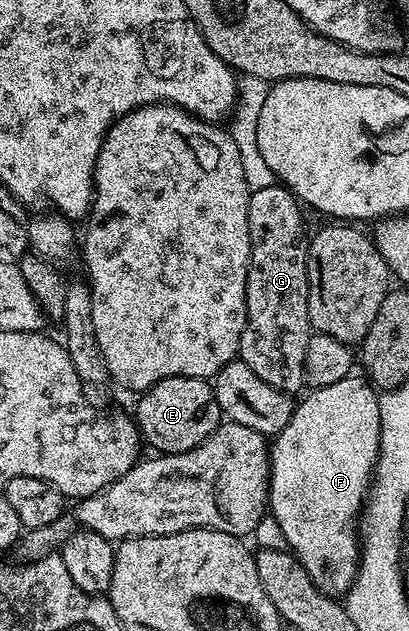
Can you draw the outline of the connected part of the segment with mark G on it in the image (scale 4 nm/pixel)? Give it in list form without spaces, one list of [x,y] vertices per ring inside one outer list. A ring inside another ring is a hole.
[[[282,185],[251,191],[249,237],[251,260],[247,274],[247,320],[241,333],[238,358],[261,381],[288,393],[305,387],[305,353],[313,328],[307,300],[307,244],[309,231],[303,228],[303,210],[289,188]]]

